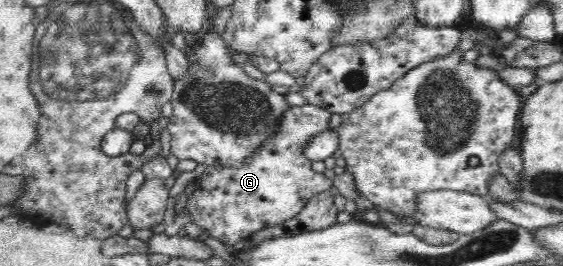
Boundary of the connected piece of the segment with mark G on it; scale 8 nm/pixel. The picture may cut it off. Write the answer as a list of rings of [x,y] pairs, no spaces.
[[[312,103],[287,104],[276,117],[272,132],[242,162],[215,162],[208,165],[201,177],[194,180],[195,189],[189,196],[189,215],[192,222],[209,236],[233,246],[239,241],[249,240],[262,229],[297,217],[312,197],[334,185],[333,179],[313,170],[313,160],[305,154],[307,145],[319,133],[330,129],[331,114],[328,109]]]

